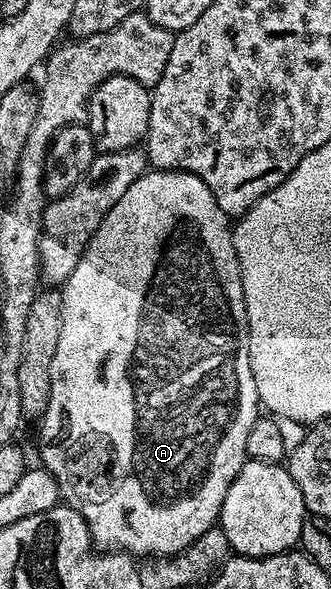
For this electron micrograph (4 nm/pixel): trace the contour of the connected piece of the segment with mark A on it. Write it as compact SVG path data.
M146 170L145 174L139 177L139 181L135 181L129 186L127 193L123 193L123 197L119 197L119 201L115 201L113 208L105 214L99 229L95 229L95 233L91 237L91 241L87 245L79 265L75 265L75 273L71 273L71 277L67 277L67 281L60 288L60 293L62 297L62 324L59 325L59 343L56 346L55 355L50 365L50 401L47 402L45 414L39 419L41 436L37 439L37 447L41 450L42 460L40 459L40 462L45 470L50 471L55 477L55 481L61 490L61 499L64 500L68 507L78 511L83 517L83 521L87 521L89 536L91 536L98 548L104 549L109 553L128 553L134 557L164 557L179 553L183 549L187 549L187 545L194 543L200 535L207 533L207 529L211 529L220 520L223 497L227 497L227 489L231 485L231 481L235 481L239 469L247 461L245 453L247 449L247 433L251 433L251 425L255 425L255 421L259 418L255 373L251 373L249 322L247 321L247 309L245 308L245 298L243 297L241 266L237 260L235 245L233 244L230 216L225 215L223 209L219 209L219 201L215 201L211 189L207 189L207 185L203 185L203 181L199 181L199 177L195 177L191 172Z

